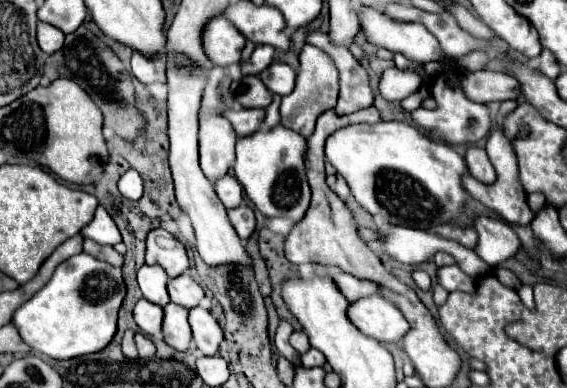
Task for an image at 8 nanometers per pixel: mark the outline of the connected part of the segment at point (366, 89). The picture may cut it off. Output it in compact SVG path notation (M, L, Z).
M312 32L306 41L326 52L340 72L340 96L336 104L336 112L340 116L372 106L374 96L368 84L368 74L360 66L360 62L350 54L348 48L334 48L334 44L328 42L328 34L322 32Z

